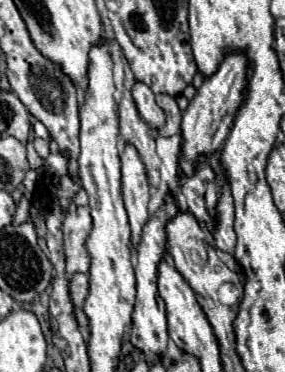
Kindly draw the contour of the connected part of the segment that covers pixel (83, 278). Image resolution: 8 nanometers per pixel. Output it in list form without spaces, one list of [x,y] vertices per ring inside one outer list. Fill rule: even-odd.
[[[75,273],[71,277],[71,299],[75,307],[81,307],[89,291],[89,275],[87,273]]]

